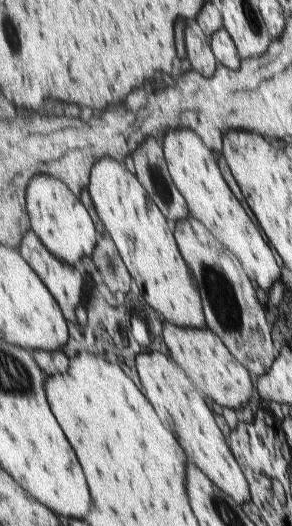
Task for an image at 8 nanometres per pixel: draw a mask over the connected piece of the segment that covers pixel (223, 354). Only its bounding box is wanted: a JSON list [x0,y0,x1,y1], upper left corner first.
[162,322,253,409]

